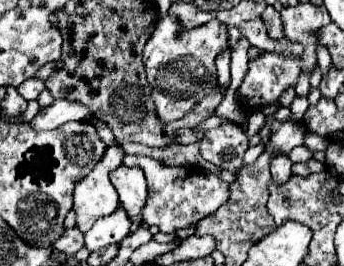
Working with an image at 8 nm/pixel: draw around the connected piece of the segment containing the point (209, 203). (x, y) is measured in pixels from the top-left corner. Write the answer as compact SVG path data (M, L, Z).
M125 155L123 163L127 167L141 167L147 179L147 201L143 213L143 221L147 225L157 225L163 233L175 233L207 215L213 215L225 201L229 201L229 183L219 179L213 173L193 167L169 167L145 155Z

